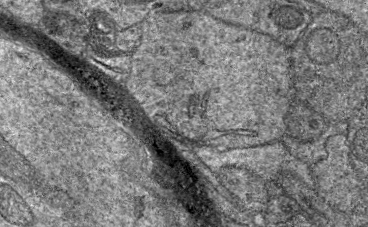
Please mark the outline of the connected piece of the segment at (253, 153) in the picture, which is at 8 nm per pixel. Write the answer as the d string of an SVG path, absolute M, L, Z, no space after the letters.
M282 141L232 149L219 149L212 145L199 145L193 148L195 155L215 174L224 167L246 168L264 181L277 180L282 172L289 172L304 182L309 188L315 188L315 182L311 172L311 166L294 157Z

